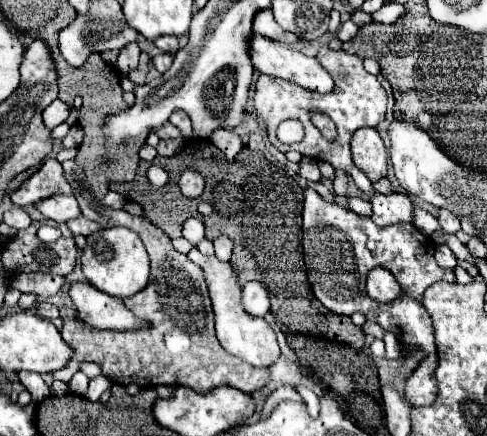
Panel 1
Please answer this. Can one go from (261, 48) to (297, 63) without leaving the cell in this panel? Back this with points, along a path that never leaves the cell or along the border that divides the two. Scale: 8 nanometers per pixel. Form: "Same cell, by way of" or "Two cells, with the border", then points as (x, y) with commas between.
Same cell, by way of (279, 60)

